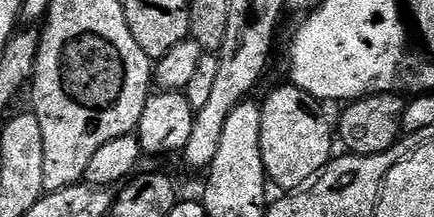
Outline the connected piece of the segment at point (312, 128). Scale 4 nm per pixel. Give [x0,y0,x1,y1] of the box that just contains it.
[260,85,336,192]

